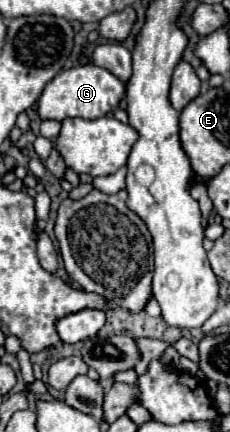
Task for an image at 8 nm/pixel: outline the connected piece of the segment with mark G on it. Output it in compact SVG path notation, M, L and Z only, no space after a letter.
M83 65L67 69L55 75L43 89L39 97L39 117L41 119L57 119L63 121L65 117L83 117L83 119L99 119L111 113L125 95L125 83L97 65Z

